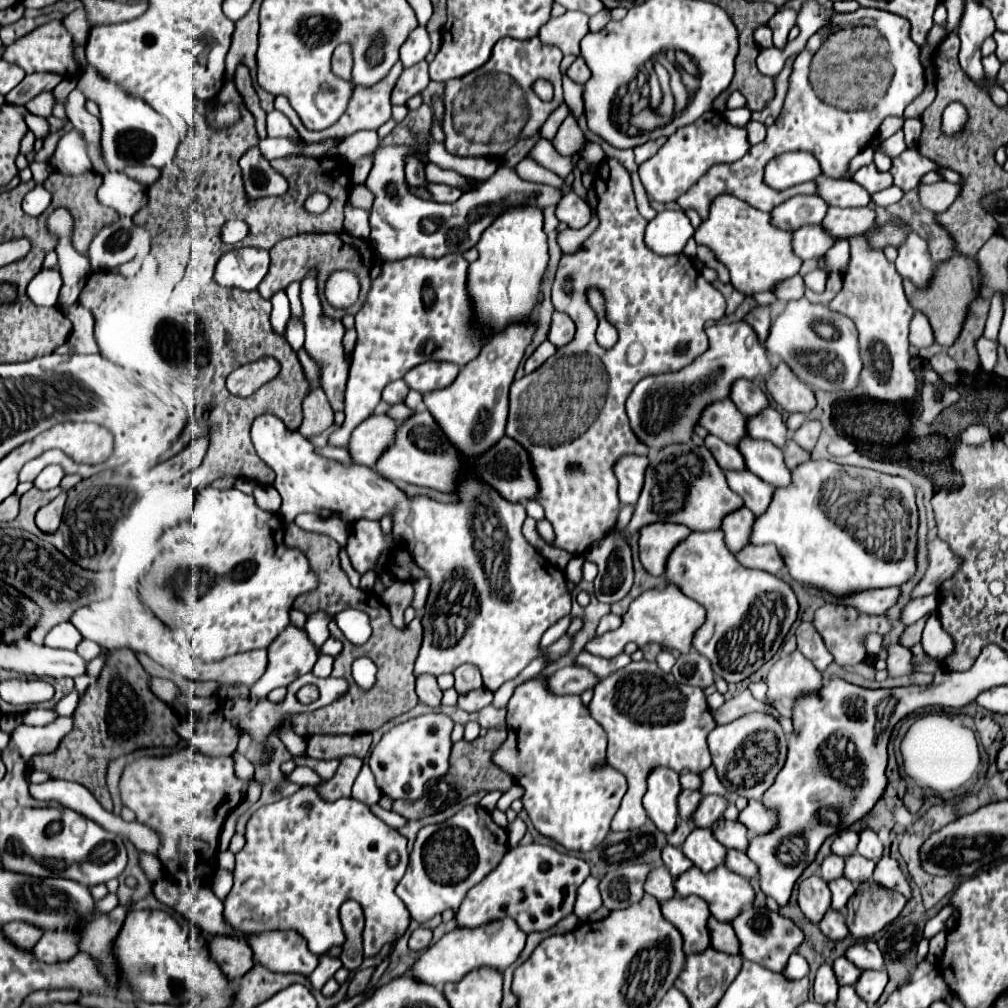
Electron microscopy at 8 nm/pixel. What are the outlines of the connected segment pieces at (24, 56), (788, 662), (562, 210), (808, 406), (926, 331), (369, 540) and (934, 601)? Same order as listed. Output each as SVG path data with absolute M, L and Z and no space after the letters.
M58 20L48 22L44 26L38 26L32 32L28 32L26 36L14 40L10 46L6 46L2 60L24 68L26 74L32 74L32 72L74 74L74 72L78 72L78 66L74 62L74 52L72 52L72 36L64 28L64 24L58 22Z
M798 650L780 658L768 674L768 698L796 700L804 692L816 692L822 686L822 674Z
M570 192L562 196L562 200L556 206L556 218L564 222L568 228L584 228L592 216L590 206L584 198L580 198L576 192Z
M780 362L766 380L766 390L788 414L810 412L816 406L814 392L804 382L800 382L784 362Z
M916 312L910 322L910 344L916 348L924 348L924 346L930 346L932 342L934 342L934 336L932 336L928 318L924 314Z
M364 518L352 522L352 530L346 542L346 552L352 562L352 568L358 574L364 574L366 570L374 568L376 558L390 544L392 544L392 536L386 538L382 536L380 522L372 522Z
M932 594L932 596L926 596L926 598L916 598L916 600L910 600L902 612L900 612L900 622L910 626L914 624L916 620L920 620L922 616L926 616L928 612L936 612L938 608L938 596Z

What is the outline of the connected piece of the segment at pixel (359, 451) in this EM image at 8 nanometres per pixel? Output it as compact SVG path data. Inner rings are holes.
M368 416L356 430L350 434L348 452L352 458L352 464L364 464L374 466L374 462L382 456L382 452L392 444L394 432L398 428L398 422L388 416Z

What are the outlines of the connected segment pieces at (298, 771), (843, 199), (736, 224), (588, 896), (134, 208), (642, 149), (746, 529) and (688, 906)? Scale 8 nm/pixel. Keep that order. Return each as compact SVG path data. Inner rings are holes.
M307 766L296 767L286 778L301 786L314 786L325 781Z
M824 174L814 178L816 194L828 204L838 208L860 208L870 204L870 194L852 180L834 180Z
M720 194L714 198L708 218L694 234L697 244L708 246L716 260L728 268L734 288L746 296L772 290L776 282L798 274L802 260L792 252L790 238L792 232L774 228L766 212L752 208L730 194Z
M588 876L584 880L584 884L578 888L574 912L582 922L586 922L590 912L594 912L594 910L598 910L602 906L602 898L600 898L600 892L598 892L598 882L600 882L598 878Z
M108 172L98 190L98 200L118 214L134 216L146 202L146 186L128 178L124 172Z
M658 138L658 140L650 140L650 142L646 142L646 144L636 146L636 148L634 148L634 154L636 154L636 164L642 164L642 162L646 162L648 158L652 158L664 142L666 142L666 138Z
M742 506L740 510L734 510L732 514L724 516L724 522L722 522L720 530L724 532L724 542L726 542L728 550L736 552L736 550L740 550L742 546L748 544L748 536L750 536L754 518L756 516L746 506Z
M674 896L660 902L660 910L664 912L664 918L682 932L686 954L702 952L704 948L708 948L710 936L706 920L710 916L710 910L702 898Z

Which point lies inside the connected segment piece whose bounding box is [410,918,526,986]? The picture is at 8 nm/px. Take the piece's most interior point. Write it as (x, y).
(496, 945)

